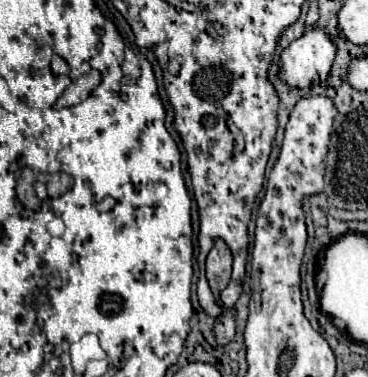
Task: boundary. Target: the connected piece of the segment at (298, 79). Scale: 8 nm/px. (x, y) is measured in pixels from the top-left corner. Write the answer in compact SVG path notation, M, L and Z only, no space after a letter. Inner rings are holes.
M308 30L298 40L290 42L280 54L280 78L288 88L308 88L316 82L326 82L336 56L336 46L324 30Z

